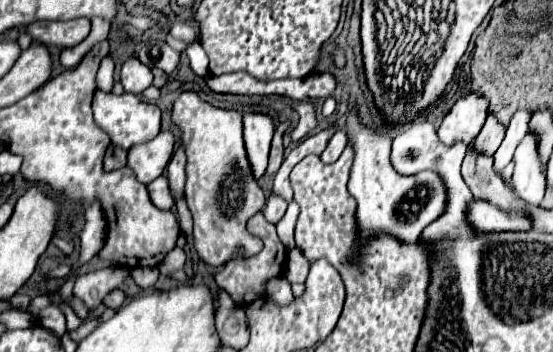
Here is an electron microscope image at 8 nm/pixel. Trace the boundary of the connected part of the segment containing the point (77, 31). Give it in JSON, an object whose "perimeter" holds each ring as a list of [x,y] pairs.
{"perimeter":[[[90,19],[42,21],[42,23],[32,23],[28,31],[38,43],[58,45],[58,47],[76,47],[90,33]]]}

